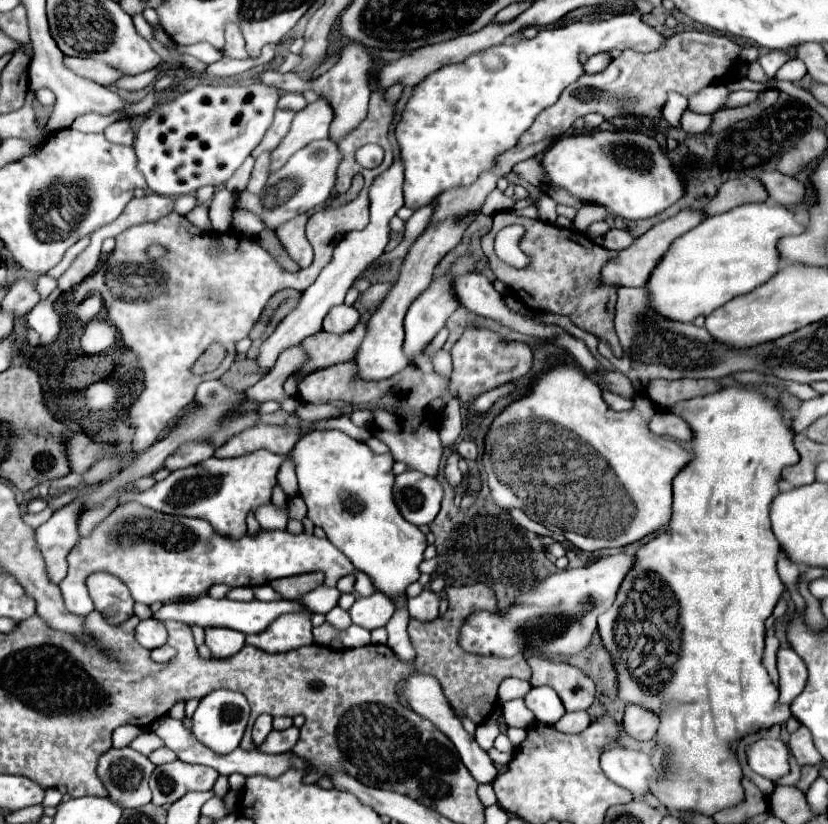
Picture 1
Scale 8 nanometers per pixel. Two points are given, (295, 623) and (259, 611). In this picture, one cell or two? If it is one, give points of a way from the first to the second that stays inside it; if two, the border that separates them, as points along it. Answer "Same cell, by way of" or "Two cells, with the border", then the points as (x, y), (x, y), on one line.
Two cells, with the border (246, 635), (264, 632), (267, 629), (267, 626), (273, 623), (273, 620), (275, 620), (275, 618), (281, 617), (283, 614), (304, 611)

